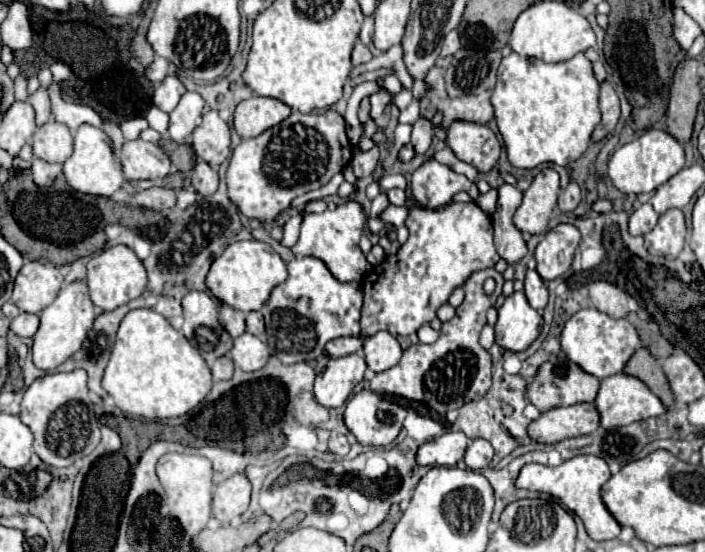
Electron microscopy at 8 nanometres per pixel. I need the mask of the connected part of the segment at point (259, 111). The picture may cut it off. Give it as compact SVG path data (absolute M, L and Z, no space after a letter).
M251 96L237 104L233 114L235 130L241 138L253 138L261 132L277 126L291 114L291 108L275 98Z

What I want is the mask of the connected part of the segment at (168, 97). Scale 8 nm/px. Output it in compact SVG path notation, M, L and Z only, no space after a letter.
M167 76L157 88L155 88L155 94L153 94L153 104L157 108L161 108L163 112L171 112L179 98L185 94L185 86L181 84L181 80L177 76Z

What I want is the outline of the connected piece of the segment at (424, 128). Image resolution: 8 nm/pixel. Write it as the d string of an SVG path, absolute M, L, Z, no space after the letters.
M419 118L413 124L413 132L411 132L411 144L415 148L415 154L425 154L431 146L431 140L433 140L431 122L425 120L425 118Z

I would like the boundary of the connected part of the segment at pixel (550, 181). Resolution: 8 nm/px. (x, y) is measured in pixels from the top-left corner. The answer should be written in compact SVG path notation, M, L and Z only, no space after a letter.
M551 168L539 172L531 186L523 192L523 202L513 216L513 224L525 234L541 234L547 230L553 208L557 206L559 174Z

